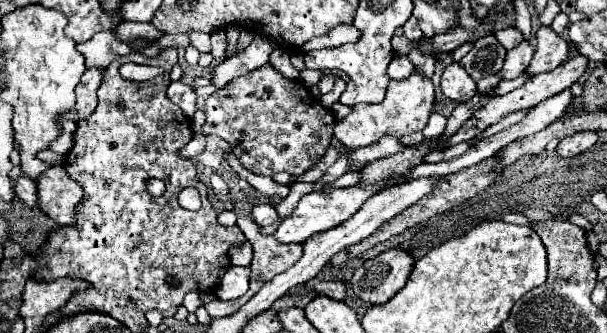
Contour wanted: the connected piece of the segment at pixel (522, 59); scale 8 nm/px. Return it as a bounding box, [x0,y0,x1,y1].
[500,42,534,80]

